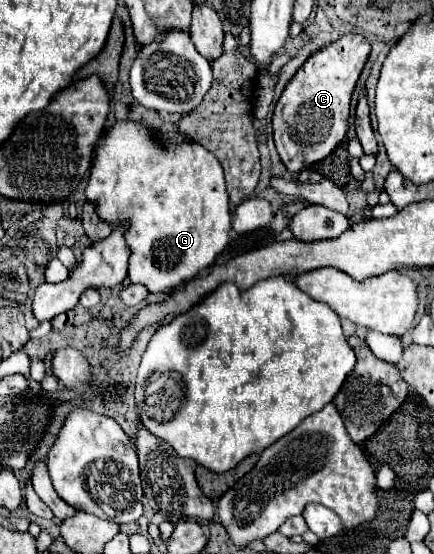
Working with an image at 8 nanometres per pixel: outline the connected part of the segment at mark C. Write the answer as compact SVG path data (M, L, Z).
M344 35L312 53L284 87L272 117L274 143L290 173L328 157L348 133L350 101L372 47L362 35Z

